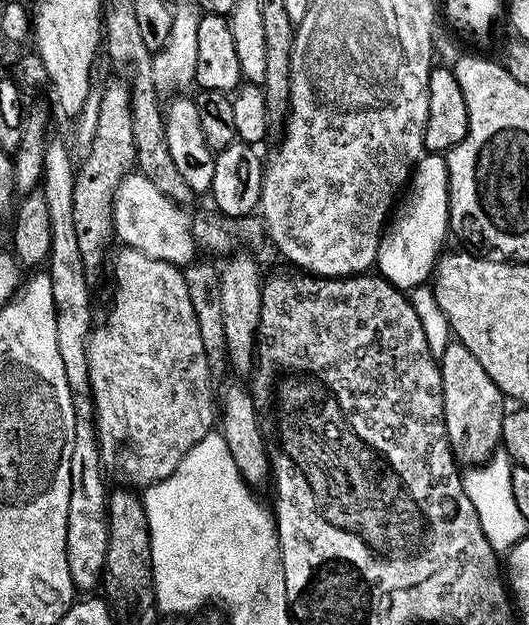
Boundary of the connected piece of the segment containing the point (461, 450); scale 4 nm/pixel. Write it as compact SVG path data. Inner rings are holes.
M451 340L439 363L442 372L446 434L449 436L451 450L455 454L456 461L467 463L464 465L483 465L502 441L505 396L485 372L481 362L465 348L463 342Z

